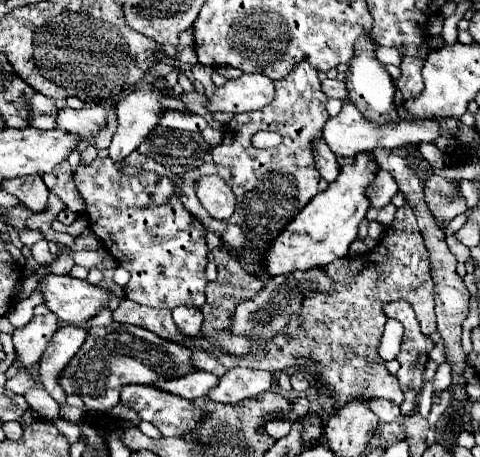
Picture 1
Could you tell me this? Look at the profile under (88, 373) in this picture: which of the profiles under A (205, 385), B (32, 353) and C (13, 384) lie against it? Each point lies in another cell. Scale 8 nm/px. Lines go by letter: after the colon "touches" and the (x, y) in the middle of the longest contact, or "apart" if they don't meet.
A: touches (175, 378)
B: apart
C: apart

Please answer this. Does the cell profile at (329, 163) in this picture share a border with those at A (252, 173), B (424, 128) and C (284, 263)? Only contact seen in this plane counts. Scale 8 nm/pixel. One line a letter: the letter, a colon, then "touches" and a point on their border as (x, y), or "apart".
A: touches (315, 163)
B: touches (329, 148)
C: touches (336, 177)

